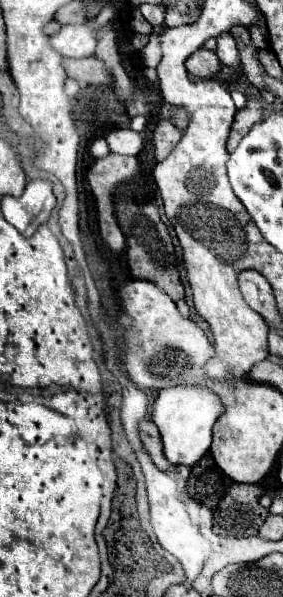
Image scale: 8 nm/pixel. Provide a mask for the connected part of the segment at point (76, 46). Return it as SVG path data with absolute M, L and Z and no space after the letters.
M65 25L59 33L51 35L51 45L65 57L91 57L95 55L97 35L87 25Z

